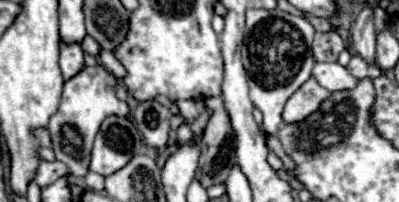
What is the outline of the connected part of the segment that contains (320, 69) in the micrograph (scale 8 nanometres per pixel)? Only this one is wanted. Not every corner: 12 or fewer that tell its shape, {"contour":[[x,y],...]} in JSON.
{"contour":[[337,62],[313,68],[313,76],[329,92],[349,90],[357,80]]}

